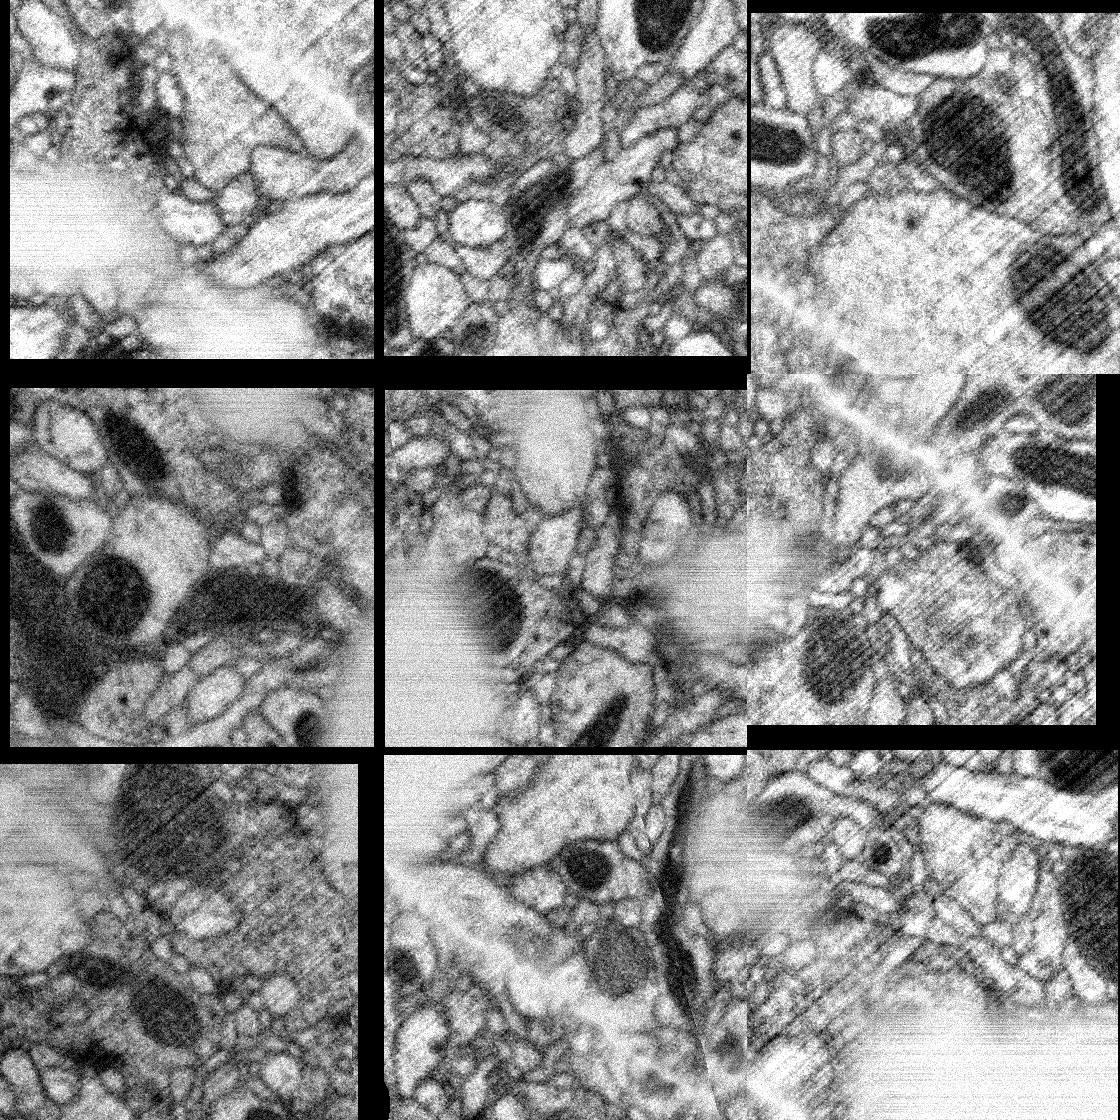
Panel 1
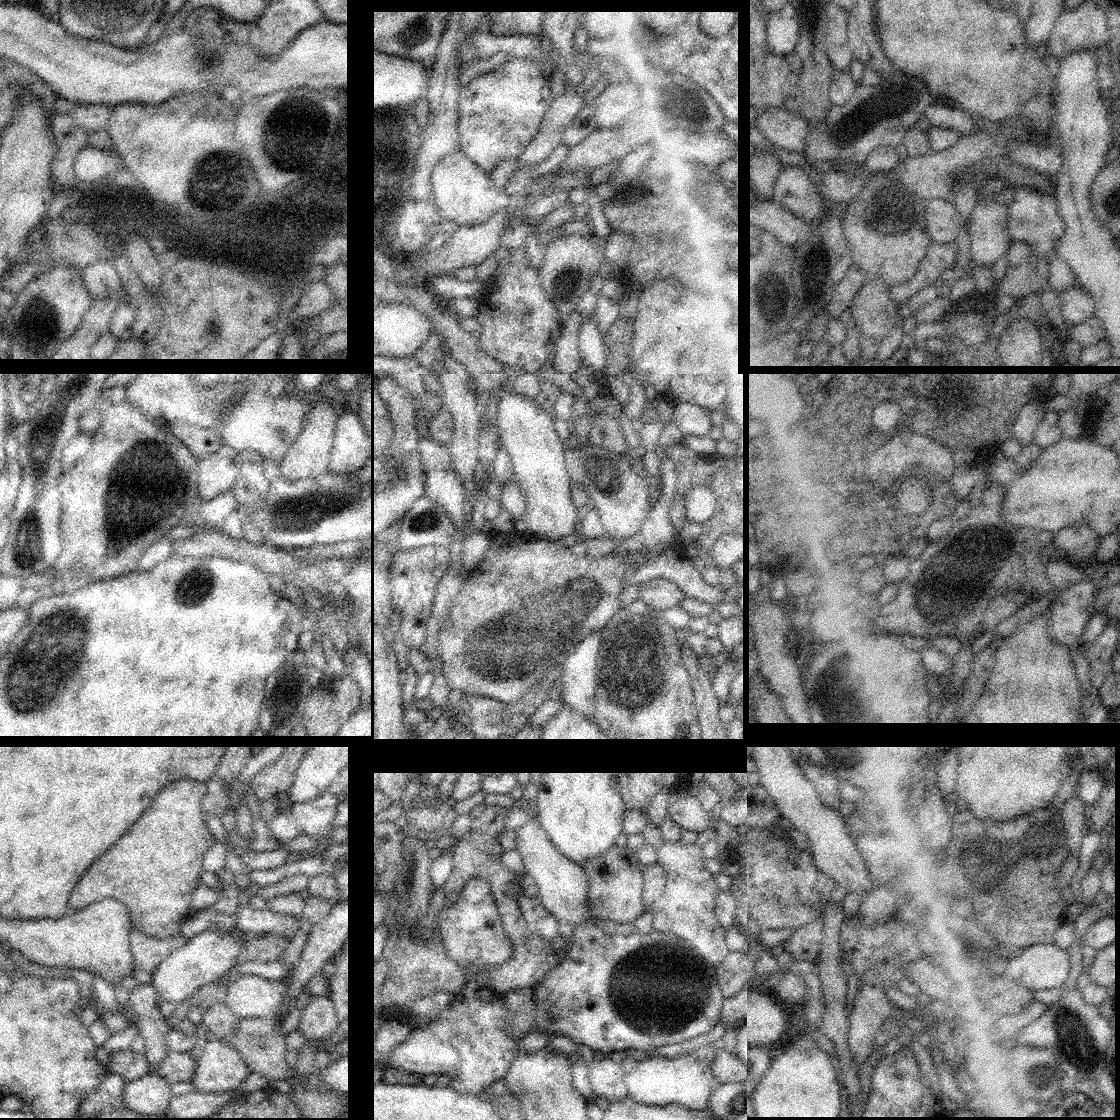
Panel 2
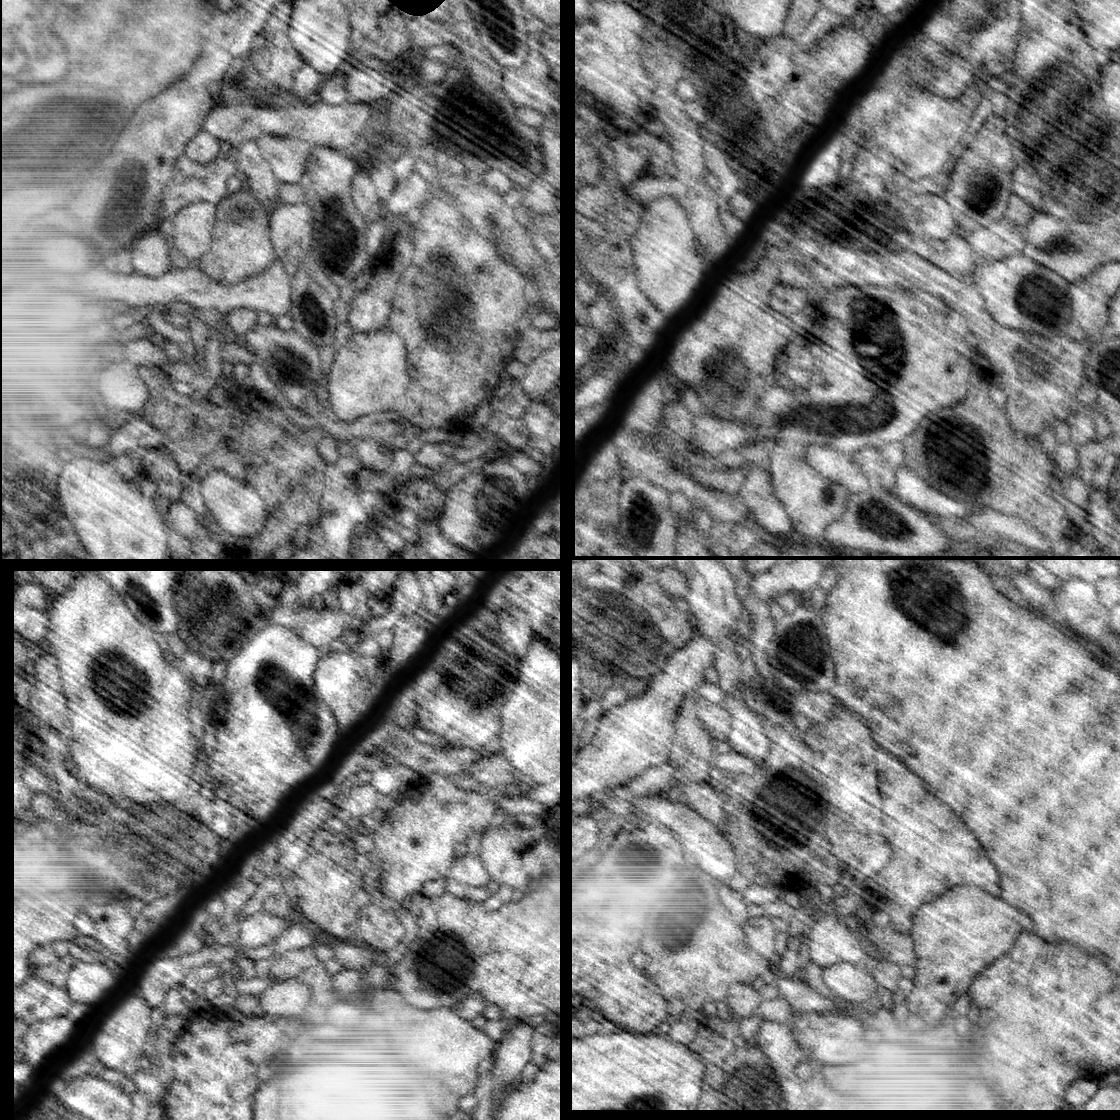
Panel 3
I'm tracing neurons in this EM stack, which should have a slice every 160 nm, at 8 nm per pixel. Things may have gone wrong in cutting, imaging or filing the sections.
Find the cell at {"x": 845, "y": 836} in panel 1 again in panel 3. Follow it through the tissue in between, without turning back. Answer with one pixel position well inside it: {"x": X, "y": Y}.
{"x": 524, "y": 90}

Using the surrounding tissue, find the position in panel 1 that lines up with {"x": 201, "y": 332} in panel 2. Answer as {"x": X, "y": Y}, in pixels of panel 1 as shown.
{"x": 140, "y": 722}

